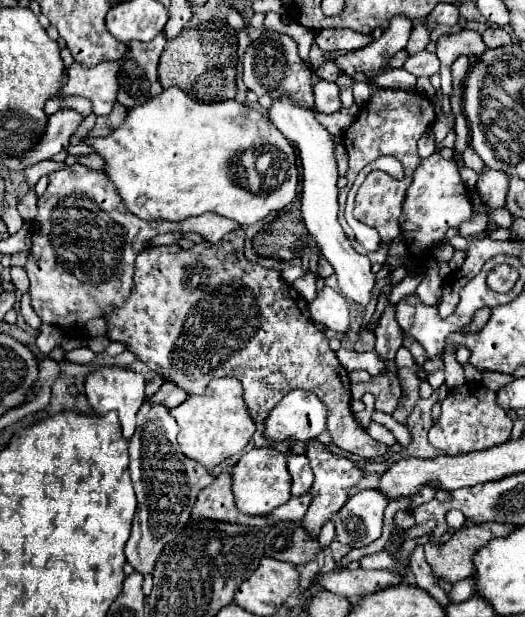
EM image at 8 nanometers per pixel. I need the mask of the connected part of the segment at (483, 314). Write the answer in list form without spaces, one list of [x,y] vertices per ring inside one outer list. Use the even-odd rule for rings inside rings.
[[[485,307],[485,308],[479,309],[475,313],[473,320],[471,321],[471,324],[467,326],[467,328],[464,328],[463,330],[461,330],[461,332],[463,332],[463,334],[478,332],[485,326],[485,324],[490,318],[490,315],[491,315],[490,308]]]

